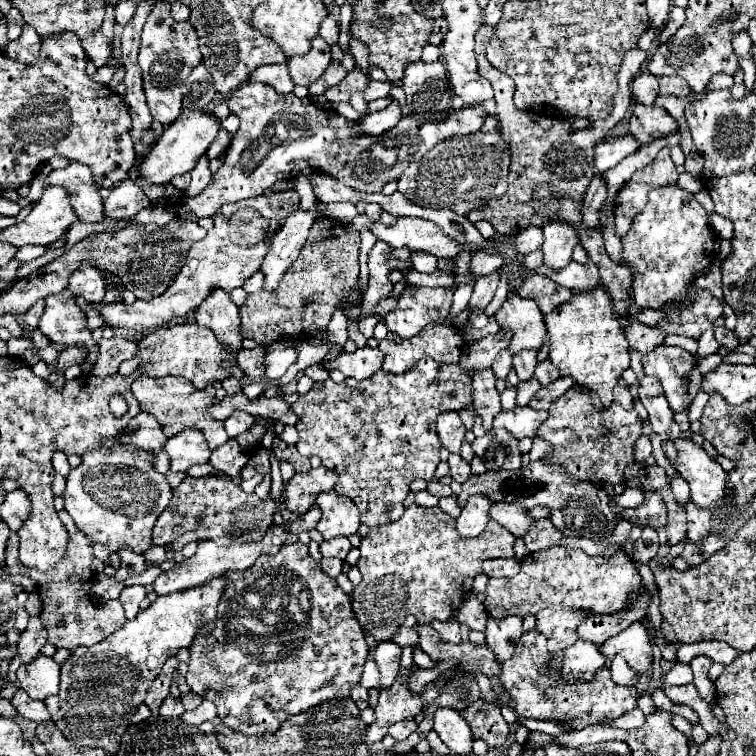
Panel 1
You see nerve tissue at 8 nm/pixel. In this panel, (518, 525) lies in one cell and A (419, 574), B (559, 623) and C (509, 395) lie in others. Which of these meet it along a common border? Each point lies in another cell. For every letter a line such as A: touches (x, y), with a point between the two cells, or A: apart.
A: touches (504, 527)
B: apart
C: apart

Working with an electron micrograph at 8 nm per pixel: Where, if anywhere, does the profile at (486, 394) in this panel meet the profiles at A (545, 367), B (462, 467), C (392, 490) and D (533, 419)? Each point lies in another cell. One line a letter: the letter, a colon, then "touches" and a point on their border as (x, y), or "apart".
A: apart
B: apart
C: touches (470, 389)
D: touches (493, 418)

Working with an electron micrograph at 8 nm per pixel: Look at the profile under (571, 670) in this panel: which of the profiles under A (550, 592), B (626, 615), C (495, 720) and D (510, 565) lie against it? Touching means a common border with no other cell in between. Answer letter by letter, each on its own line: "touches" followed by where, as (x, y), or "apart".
A: apart
B: touches (588, 641)
C: apart
D: apart

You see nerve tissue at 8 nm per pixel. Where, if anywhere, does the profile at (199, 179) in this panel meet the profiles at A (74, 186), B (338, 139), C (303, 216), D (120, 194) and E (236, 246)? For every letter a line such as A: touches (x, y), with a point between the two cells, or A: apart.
A: apart
B: touches (200, 191)
C: apart
D: apart
E: apart

